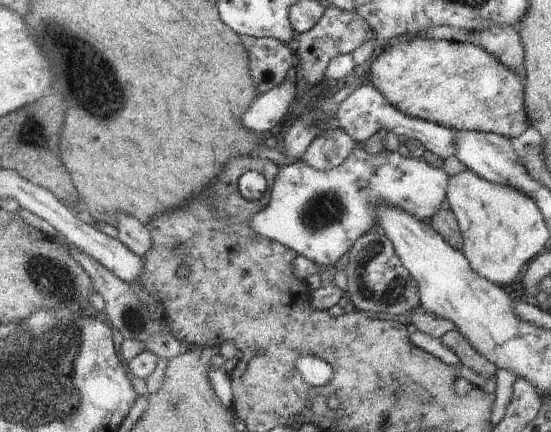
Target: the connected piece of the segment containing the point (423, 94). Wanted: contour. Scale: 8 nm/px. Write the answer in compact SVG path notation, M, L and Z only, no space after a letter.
M412 37L406 41L396 41L392 46L385 45L380 55L375 61L371 62L367 75L370 82L378 87L378 90L385 94L388 101L397 107L402 114L410 115L417 119L424 119L440 126L455 129L456 131L480 131L481 133L494 133L509 140L516 139L523 130L528 128L528 120L523 107L523 90L520 85L519 76L513 71L508 70L503 64L500 64L491 54L488 54L481 46L470 42L459 43L458 41L449 41L446 39L429 39L422 37Z

